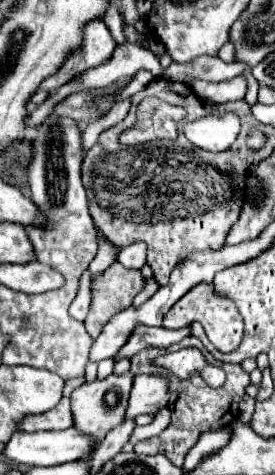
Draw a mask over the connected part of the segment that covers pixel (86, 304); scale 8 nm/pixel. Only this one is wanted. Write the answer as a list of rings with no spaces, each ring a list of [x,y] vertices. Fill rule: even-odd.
[[[89,269],[81,275],[77,297],[72,301],[72,305],[69,308],[70,316],[81,322],[85,320],[91,305],[90,277]]]

